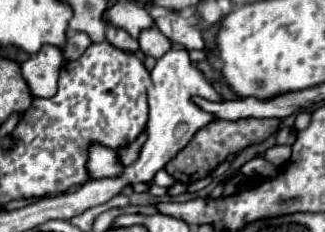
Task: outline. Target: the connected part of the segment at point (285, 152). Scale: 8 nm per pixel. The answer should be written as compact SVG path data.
M274 145L274 147L270 147L270 149L264 153L264 159L270 161L272 165L282 167L282 165L286 165L288 159L290 159L290 147L288 147L288 145Z

